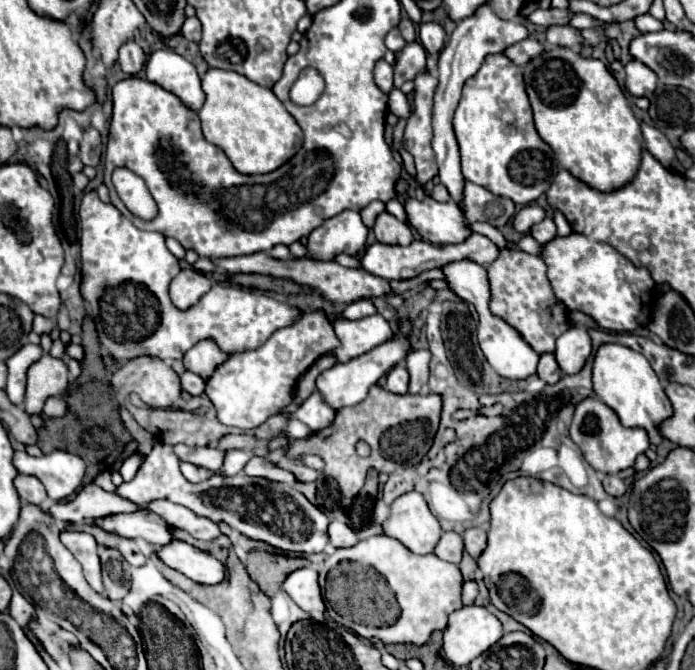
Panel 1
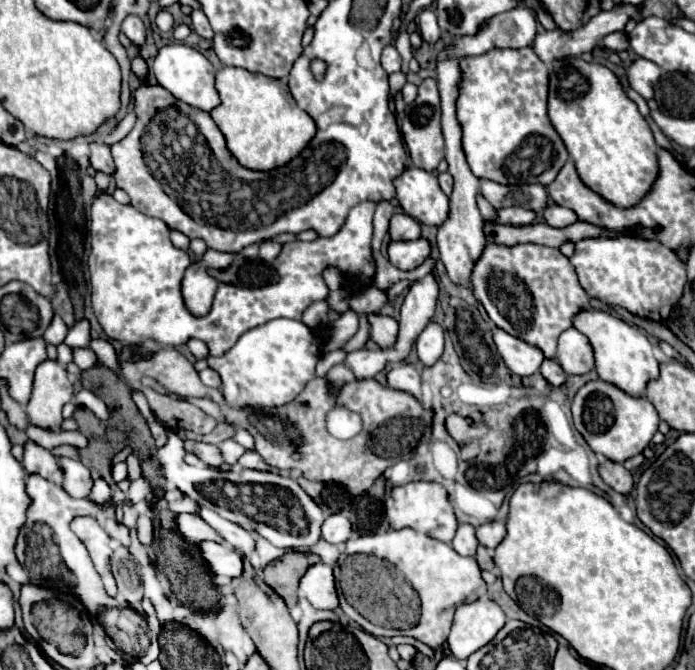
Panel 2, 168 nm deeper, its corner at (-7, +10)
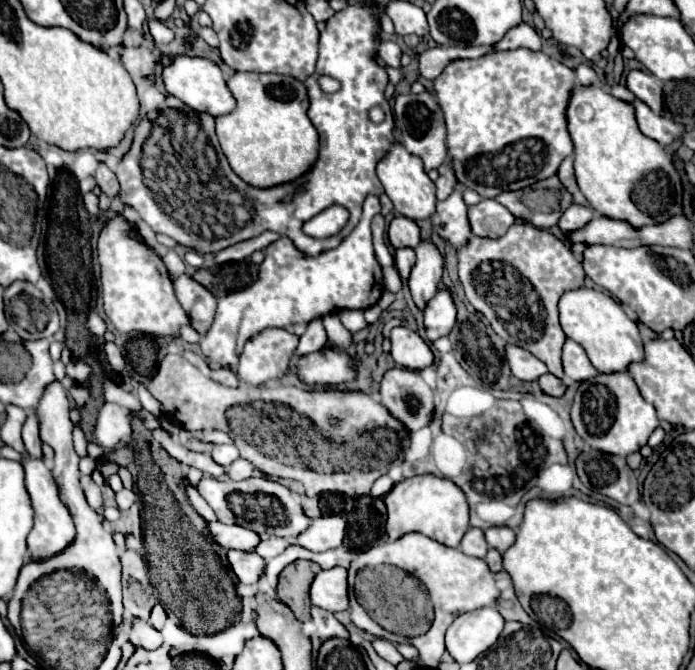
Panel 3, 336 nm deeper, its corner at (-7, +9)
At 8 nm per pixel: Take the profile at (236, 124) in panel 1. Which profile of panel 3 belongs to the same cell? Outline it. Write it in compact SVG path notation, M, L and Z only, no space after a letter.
M235 73L227 81L227 85L233 97L237 99L237 107L227 115L217 117L217 137L231 169L247 185L253 185L257 189L269 189L273 185L295 181L297 177L313 169L313 161L317 161L317 153L319 153L319 135L307 117L309 97L303 81L289 75L273 75L273 73L265 73L265 75Z

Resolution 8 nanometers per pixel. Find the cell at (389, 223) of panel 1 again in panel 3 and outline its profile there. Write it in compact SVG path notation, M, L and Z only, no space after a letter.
M395 217L391 223L389 223L389 241L395 249L401 249L401 247L411 247L415 249L421 241L419 237L419 227L413 219L407 219L407 217Z

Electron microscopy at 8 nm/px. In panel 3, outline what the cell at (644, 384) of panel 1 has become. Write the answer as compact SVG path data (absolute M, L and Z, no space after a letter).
M579 287L573 291L565 291L559 299L559 321L565 335L577 341L589 355L595 369L601 373L627 371L627 365L633 361L643 361L643 341L635 321L631 321L621 305L595 289Z

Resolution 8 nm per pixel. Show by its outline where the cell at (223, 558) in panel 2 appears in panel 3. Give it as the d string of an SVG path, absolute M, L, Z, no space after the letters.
M237 549L227 551L229 563L241 583L255 585L263 575L263 559L257 553L245 553Z

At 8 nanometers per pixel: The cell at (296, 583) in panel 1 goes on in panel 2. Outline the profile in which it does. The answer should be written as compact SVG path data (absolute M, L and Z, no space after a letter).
M317 562L307 568L299 580L299 594L303 594L319 610L335 610L339 606L331 566Z

